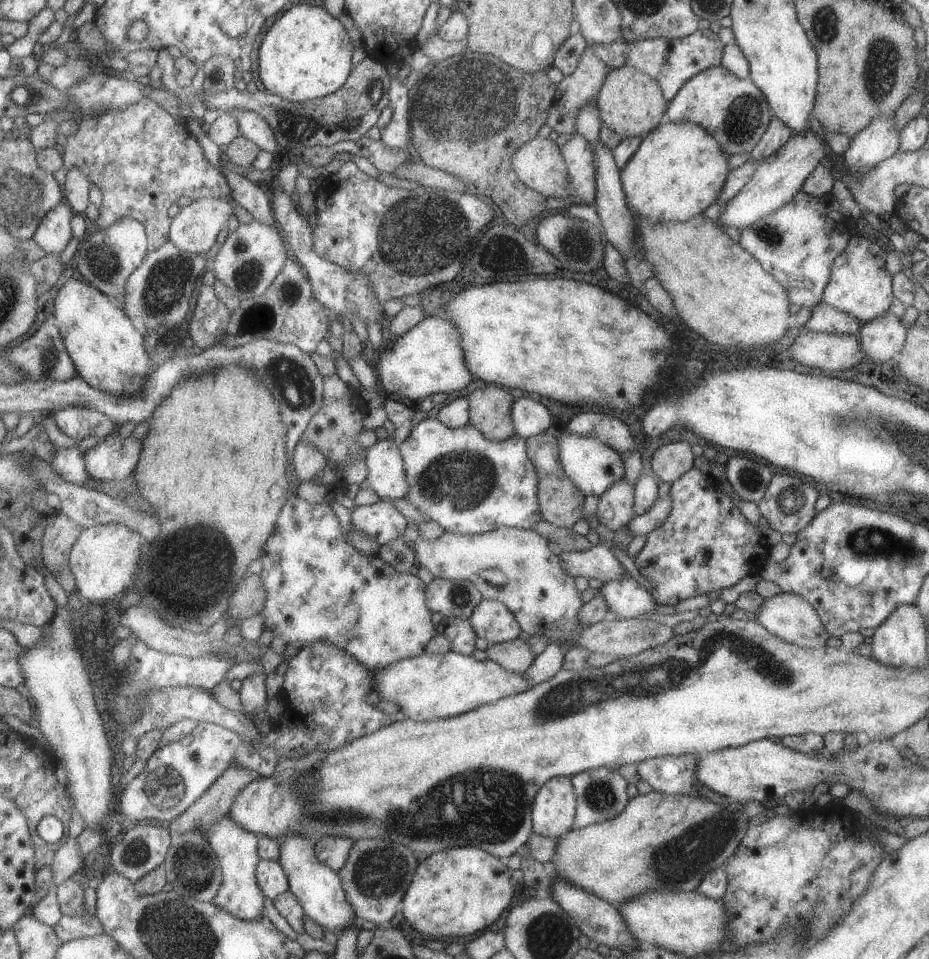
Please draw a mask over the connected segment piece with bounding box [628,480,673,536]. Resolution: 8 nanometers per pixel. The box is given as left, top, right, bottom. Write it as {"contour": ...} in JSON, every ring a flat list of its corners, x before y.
{"contour":[[660,480,658,482,659,493,653,507,644,514,635,515,632,520,629,520,628,526,633,536,636,536,636,534,647,535,652,529,658,528,661,524,664,524,672,510,671,484]]}

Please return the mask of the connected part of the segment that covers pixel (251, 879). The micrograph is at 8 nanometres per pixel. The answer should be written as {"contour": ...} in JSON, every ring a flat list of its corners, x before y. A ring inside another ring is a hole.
{"contour":[[230,812,209,828,207,839,219,854,225,872,225,881,215,903,246,920,259,919,266,913,267,898,259,883,259,864,263,859,259,851,261,836,244,828]]}

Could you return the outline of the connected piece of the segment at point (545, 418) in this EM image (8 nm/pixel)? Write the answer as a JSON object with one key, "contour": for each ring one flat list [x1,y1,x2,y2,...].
{"contour":[[529,397,517,399,513,417,517,432,528,439,553,430,552,424,556,422,546,404]]}

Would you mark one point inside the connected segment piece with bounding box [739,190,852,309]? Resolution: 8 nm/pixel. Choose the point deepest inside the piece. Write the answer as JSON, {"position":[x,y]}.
{"position":[797,244]}

